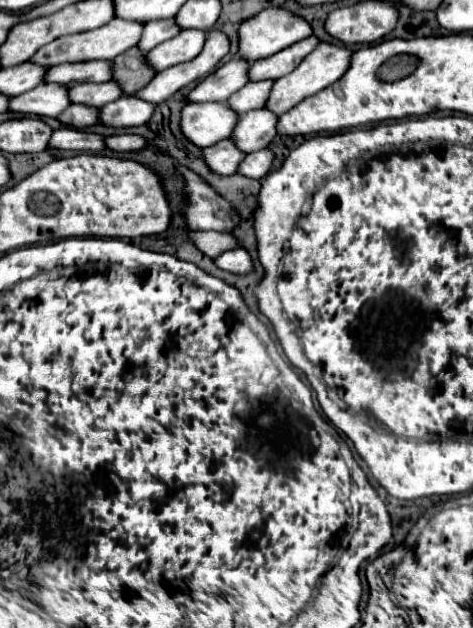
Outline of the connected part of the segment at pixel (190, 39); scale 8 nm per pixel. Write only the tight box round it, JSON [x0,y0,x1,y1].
[145,29,207,73]

